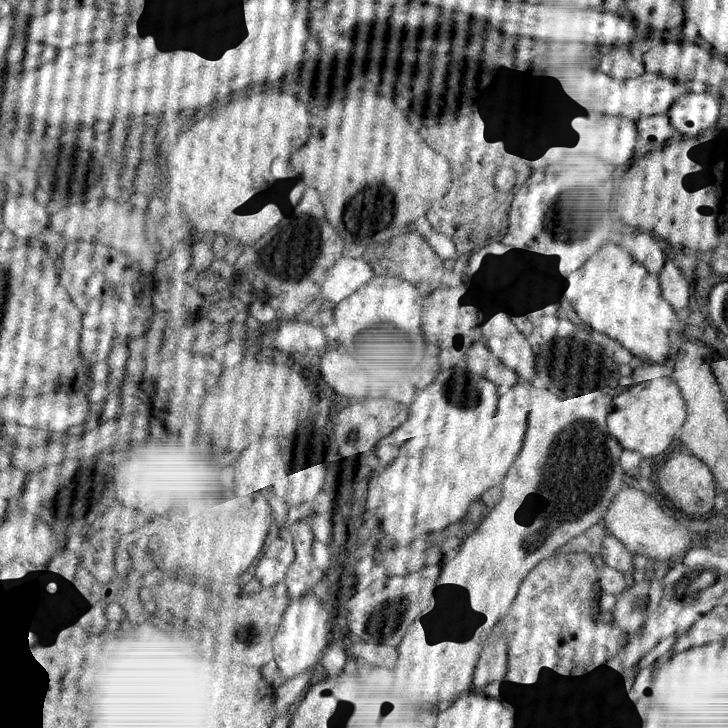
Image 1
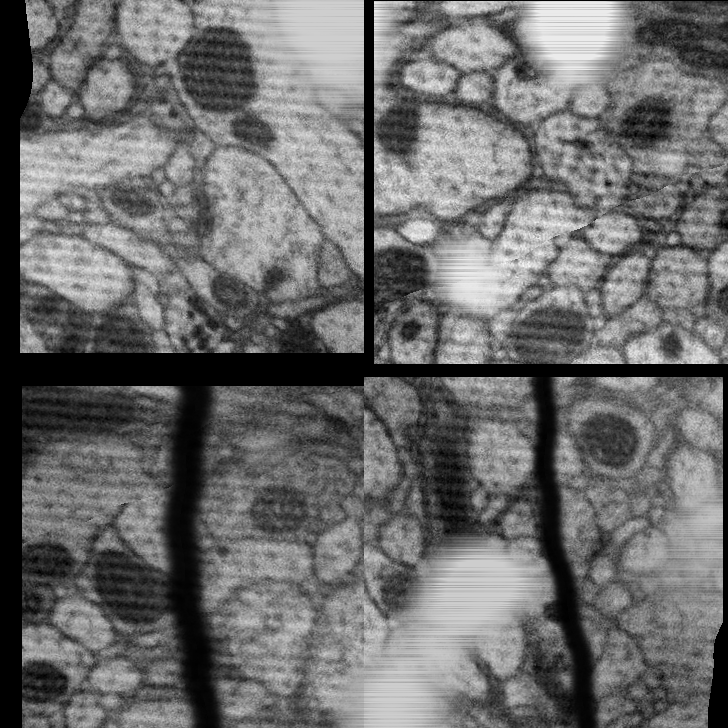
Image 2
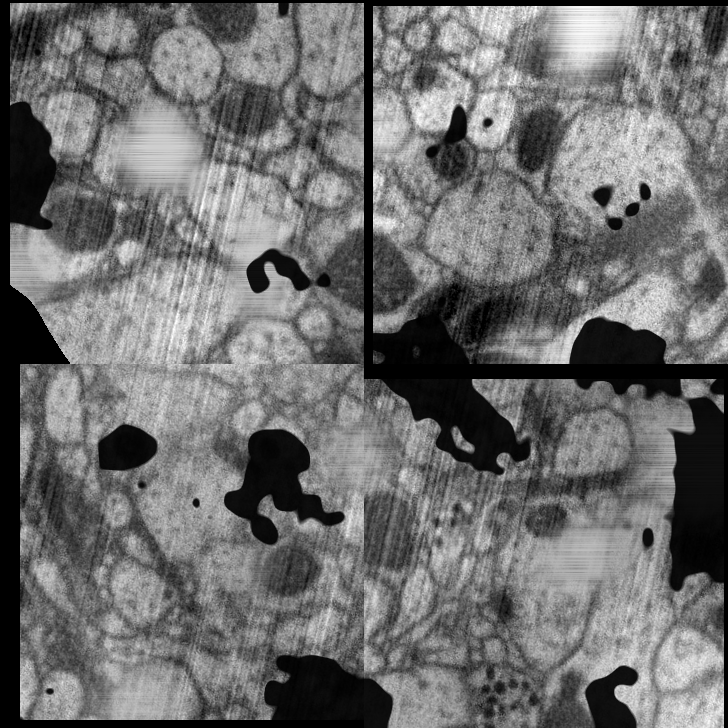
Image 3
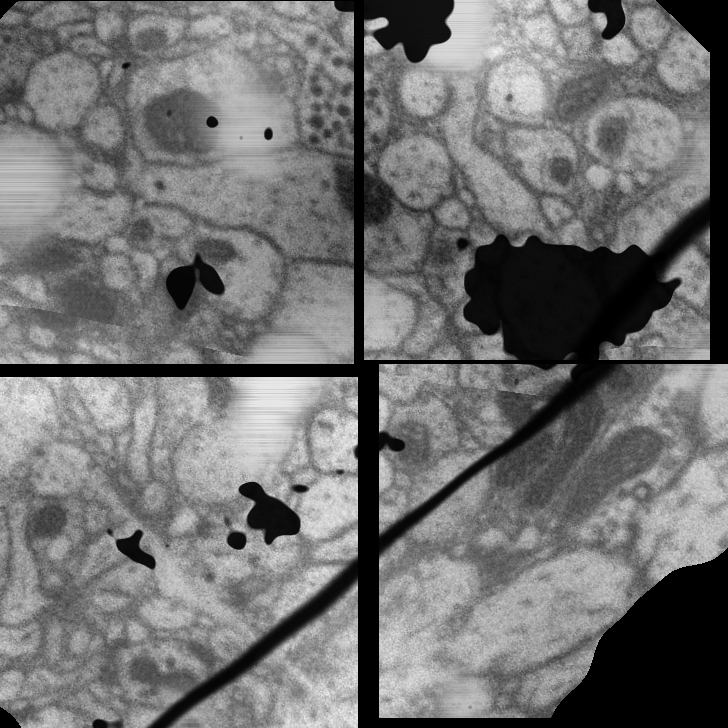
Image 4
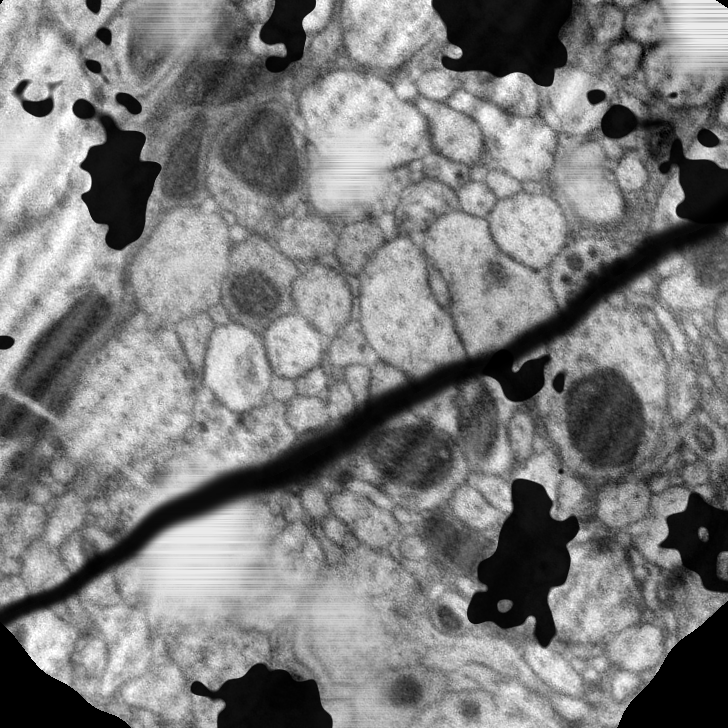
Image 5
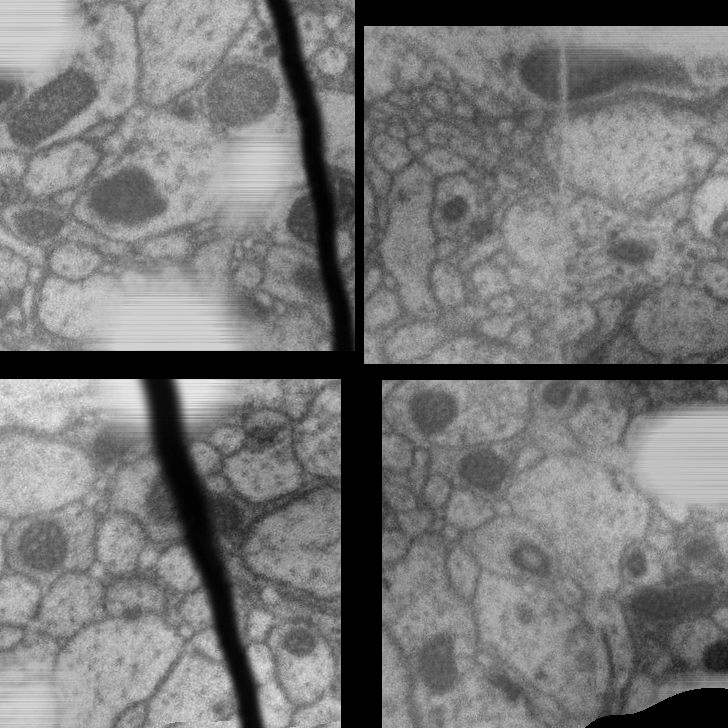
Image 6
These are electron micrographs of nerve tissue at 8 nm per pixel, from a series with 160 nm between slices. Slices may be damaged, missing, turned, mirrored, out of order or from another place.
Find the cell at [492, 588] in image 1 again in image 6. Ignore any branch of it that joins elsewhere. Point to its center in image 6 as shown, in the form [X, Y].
[193, 20]

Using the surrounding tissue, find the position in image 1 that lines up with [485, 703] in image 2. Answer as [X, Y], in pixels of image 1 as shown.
[313, 726]

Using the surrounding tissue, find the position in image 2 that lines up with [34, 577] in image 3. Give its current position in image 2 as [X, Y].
[410, 524]

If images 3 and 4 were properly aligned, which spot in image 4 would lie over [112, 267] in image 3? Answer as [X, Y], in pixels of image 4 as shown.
[644, 190]

